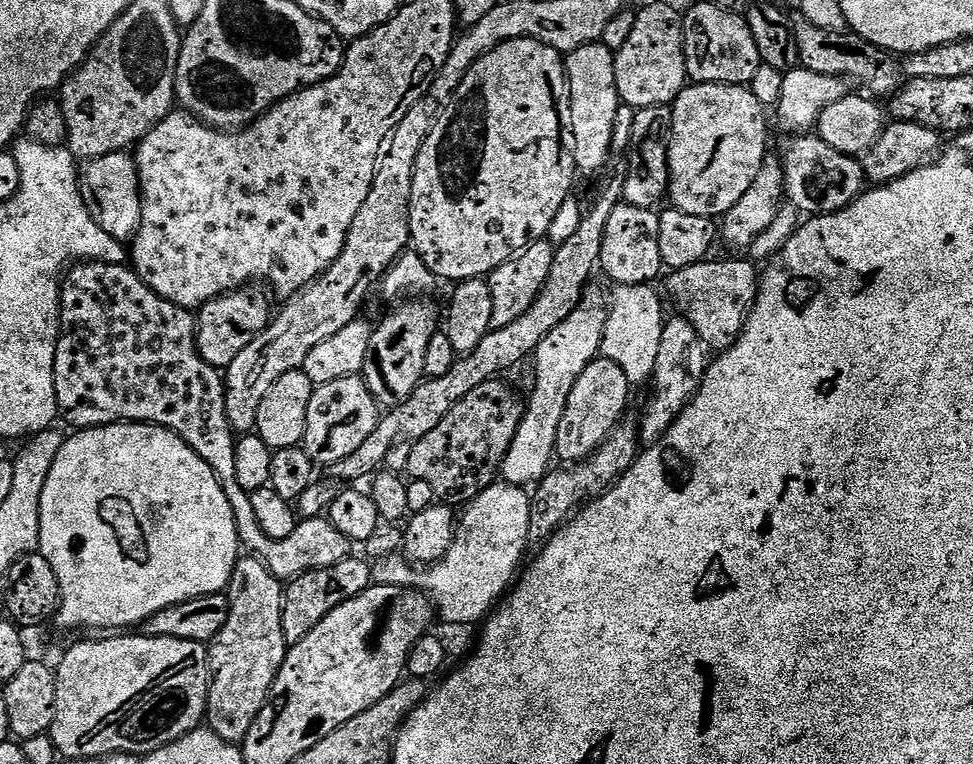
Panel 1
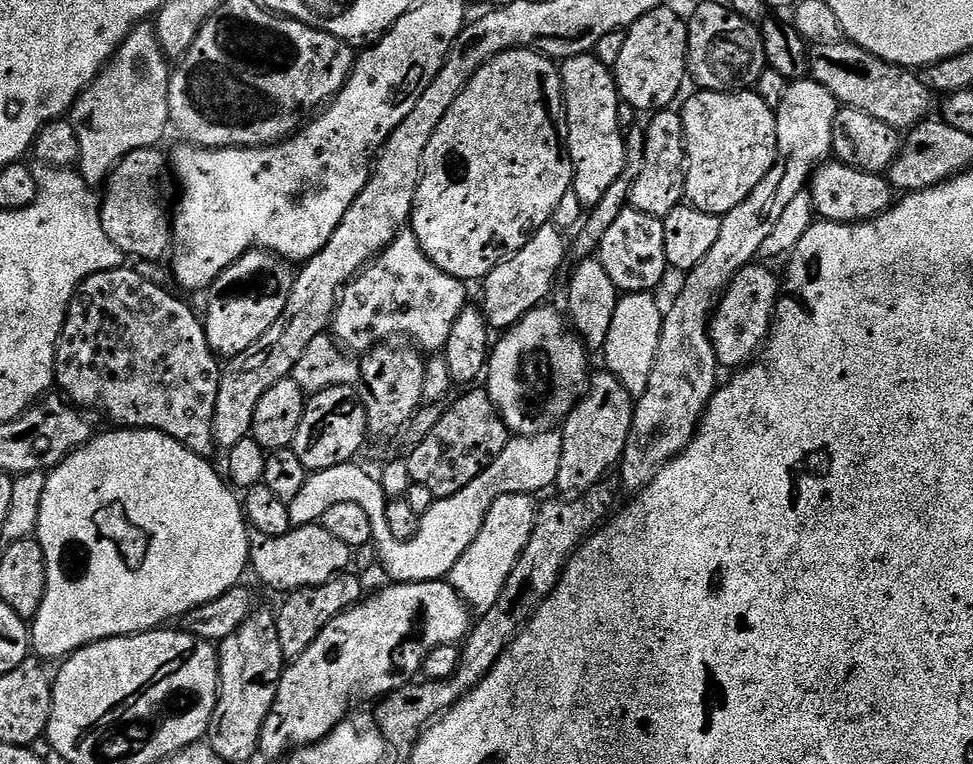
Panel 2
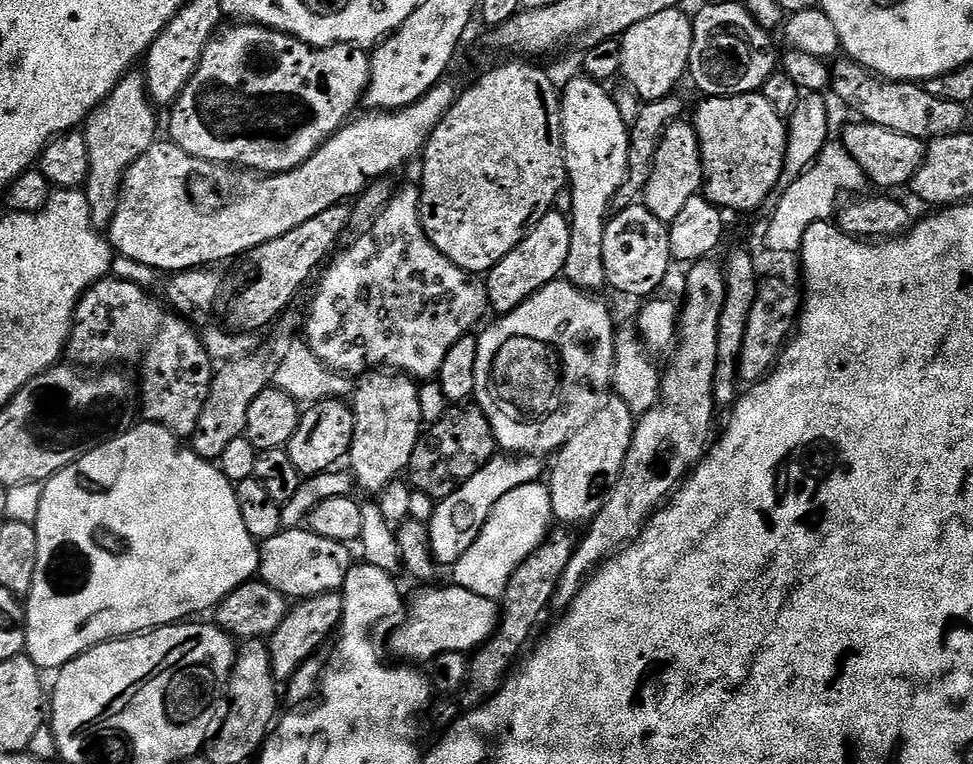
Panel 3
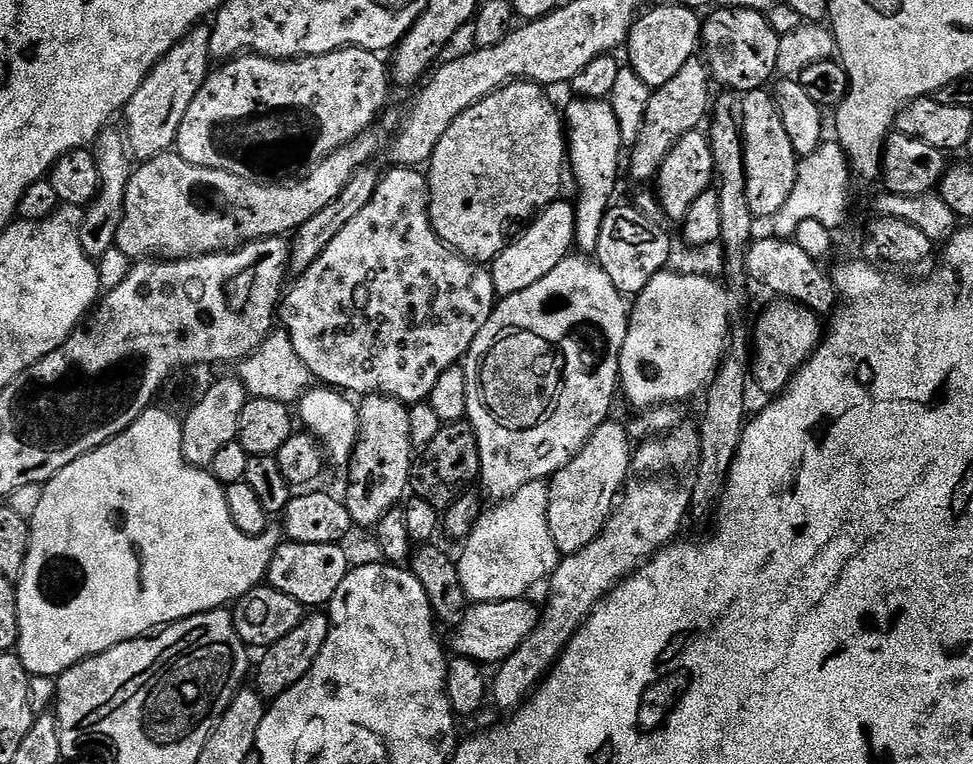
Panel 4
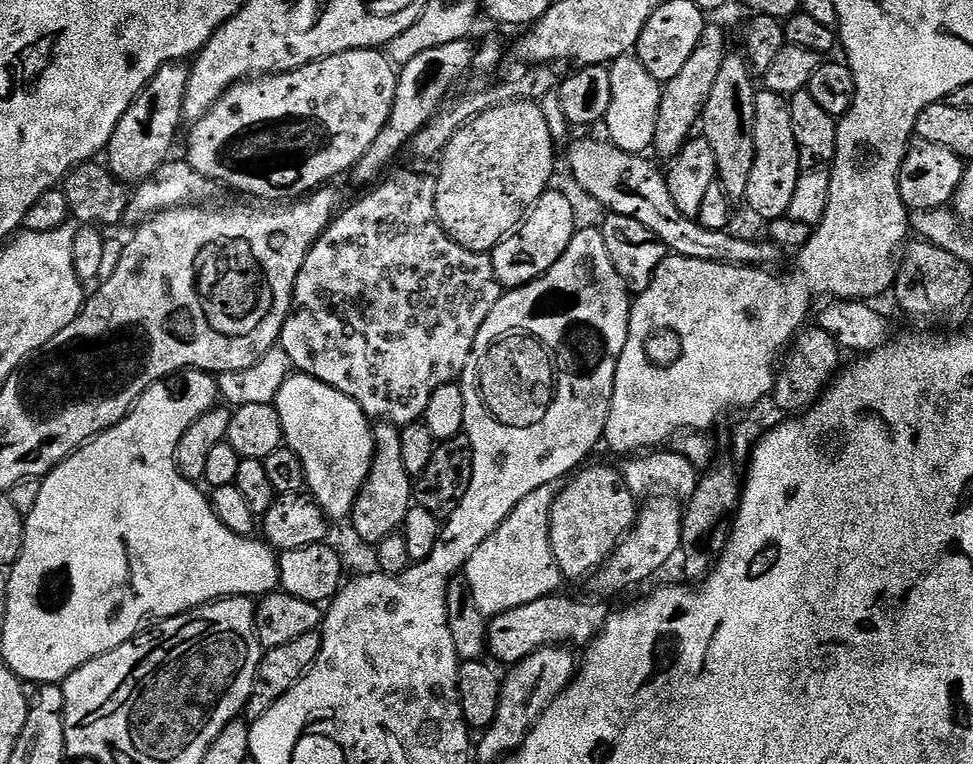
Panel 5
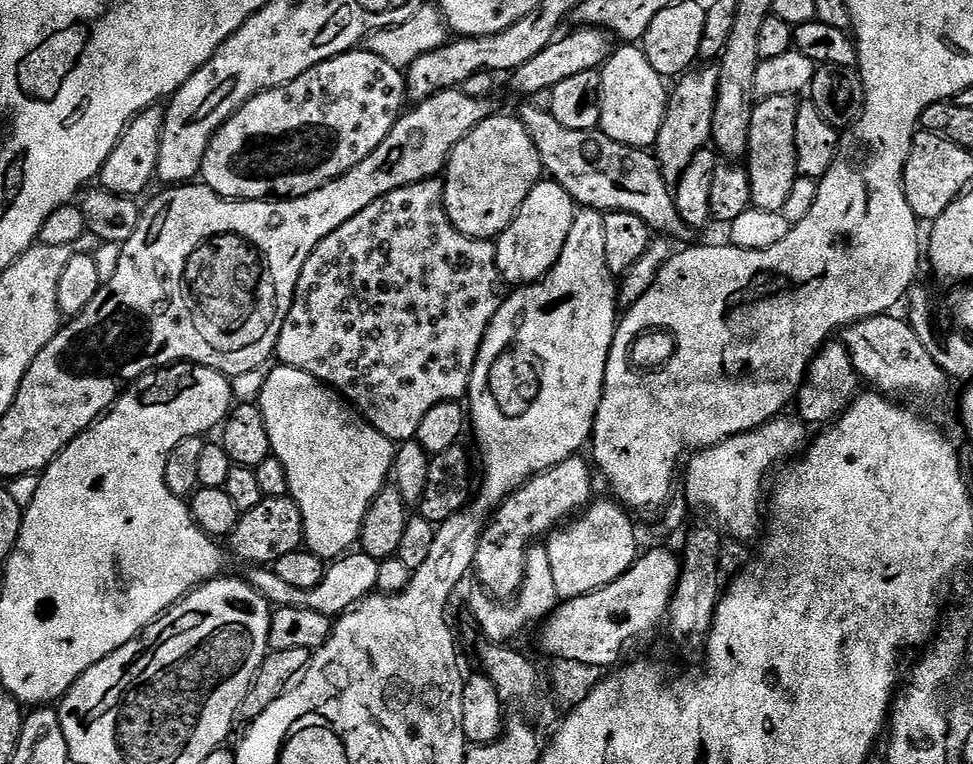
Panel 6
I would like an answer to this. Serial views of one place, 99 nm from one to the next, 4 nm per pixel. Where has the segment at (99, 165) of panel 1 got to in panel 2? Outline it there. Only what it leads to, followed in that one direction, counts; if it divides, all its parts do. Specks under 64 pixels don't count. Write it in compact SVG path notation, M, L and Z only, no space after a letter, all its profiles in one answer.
M154 147L126 154L126 158L113 168L106 181L108 193L102 196L102 229L126 257L136 256L137 261L159 261L169 255L173 243L170 220L167 215L164 217L164 200L160 197L160 179L164 172L166 176L166 156L160 151L159 147Z

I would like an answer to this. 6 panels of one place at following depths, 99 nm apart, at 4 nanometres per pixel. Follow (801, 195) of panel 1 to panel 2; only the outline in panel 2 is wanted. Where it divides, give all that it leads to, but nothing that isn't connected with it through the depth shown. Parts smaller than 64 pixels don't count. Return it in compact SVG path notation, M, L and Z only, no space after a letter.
M825 162L812 173L810 195L815 215L836 226L860 224L881 216L894 203L894 189L883 175L839 162Z

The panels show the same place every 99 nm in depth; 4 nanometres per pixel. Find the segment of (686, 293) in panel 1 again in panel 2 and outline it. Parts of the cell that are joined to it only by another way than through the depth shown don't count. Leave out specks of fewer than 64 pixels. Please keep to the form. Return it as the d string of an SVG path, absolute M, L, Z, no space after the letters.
M753 262L738 270L716 306L710 325L710 335L716 351L716 362L721 369L739 370L745 367L768 339L768 331L772 329L772 316L780 300L782 280L777 273L775 276L770 269L763 266L768 267L763 263Z

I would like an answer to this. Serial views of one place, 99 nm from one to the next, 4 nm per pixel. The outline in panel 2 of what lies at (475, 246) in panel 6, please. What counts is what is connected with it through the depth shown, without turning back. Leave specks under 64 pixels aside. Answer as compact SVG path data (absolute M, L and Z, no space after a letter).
M405 230L398 233L395 238L384 247L383 252L381 252L379 256L373 258L373 260L369 260L368 263L365 264L364 267L344 285L336 301L336 310L332 313L332 322L330 325L331 335L335 337L335 339L339 341L339 343L343 345L349 353L352 354L363 354L370 351L371 348L376 347L378 344L392 342L397 338L400 338L396 336L409 336L409 338L413 340L409 341L411 341L417 349L423 350L425 353L439 353L446 346L446 342L450 338L450 330L454 326L454 322L458 320L458 314L462 314L462 310L469 307L470 300L468 300L468 292L464 288L467 288L465 281L454 278L450 274L446 274L446 270L442 270L438 266L434 266L434 262L422 250L422 246L418 242L416 235L410 230Z

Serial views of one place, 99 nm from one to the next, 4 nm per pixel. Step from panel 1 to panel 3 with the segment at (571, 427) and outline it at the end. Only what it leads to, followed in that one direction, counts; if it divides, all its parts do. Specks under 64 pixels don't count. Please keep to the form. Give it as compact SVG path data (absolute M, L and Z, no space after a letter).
M618 398L599 405L585 424L581 424L571 438L555 453L546 476L552 515L561 525L587 525L602 510L604 497L616 485L626 454L630 450L634 414Z

